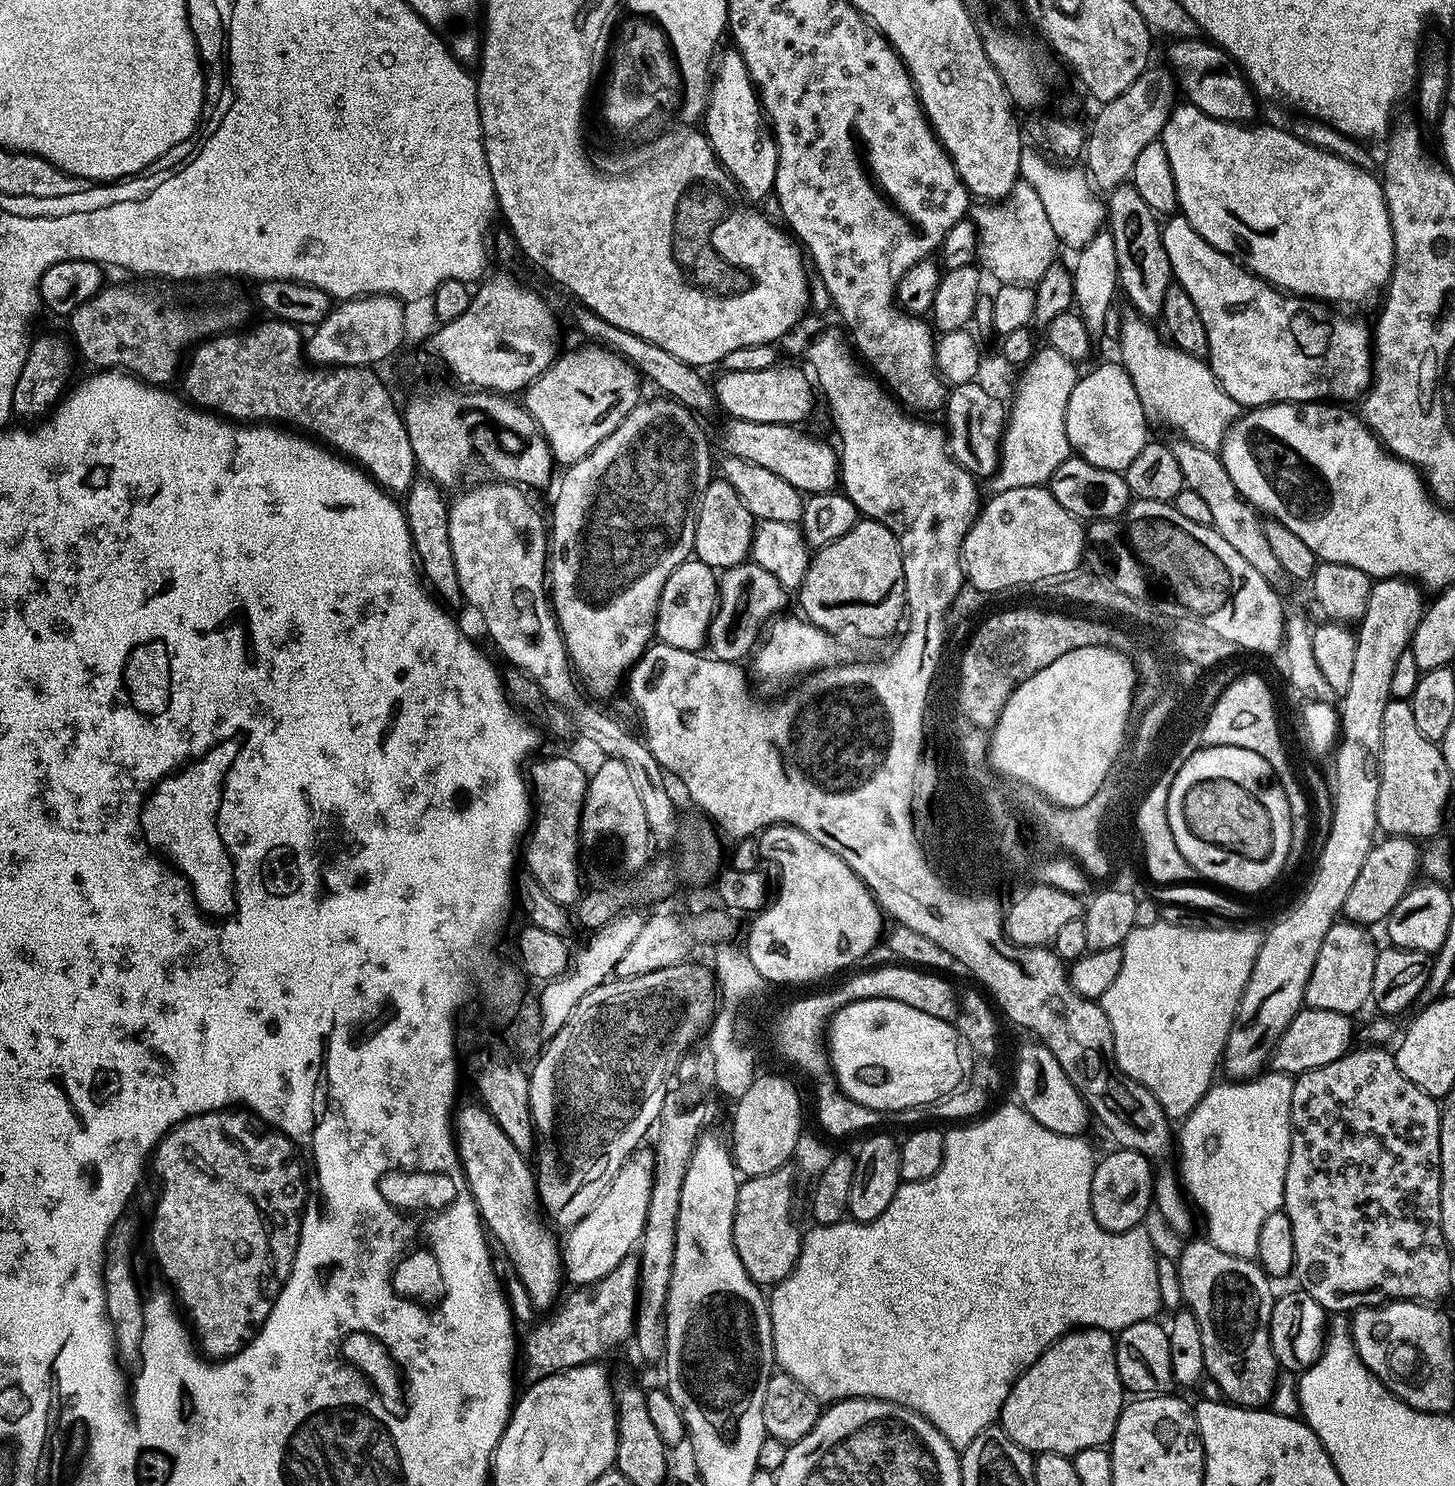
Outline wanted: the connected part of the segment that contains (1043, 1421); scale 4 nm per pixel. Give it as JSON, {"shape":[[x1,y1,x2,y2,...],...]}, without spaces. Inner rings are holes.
{"shape":[[1081,1328,1073,1330,1066,1336,1061,1336,1055,1344,1051,1344,1041,1356,1034,1361,1026,1371,1024,1371,1015,1384,1012,1385,1010,1394,1006,1398,1006,1402,1000,1411,1000,1418,998,1421,999,1427,1004,1427,1003,1435,1012,1443,1022,1446,1027,1452,1033,1454,1049,1454,1048,1452,1057,1452,1060,1456,1071,1458,1077,1452,1083,1452,1087,1448,1099,1448,1107,1445,1114,1433,1116,1433,1116,1424,1120,1420,1120,1414,1126,1407,1126,1389,1120,1382,1120,1375,1118,1374,1118,1366,1116,1365,1116,1341,1113,1333,1104,1331,1098,1328]]}

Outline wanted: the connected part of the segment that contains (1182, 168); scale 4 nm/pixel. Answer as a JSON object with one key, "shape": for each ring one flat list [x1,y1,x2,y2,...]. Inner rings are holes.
{"shape":[[1180,102,1172,108,1162,133,1162,143,1166,158,1172,171,1171,187,1176,187,1176,200,1180,203,1179,211,1192,223,1192,228,1199,236,1217,248,1218,251,1232,257,1232,240,1240,240,1239,263,1255,274,1259,279,1268,281,1273,288,1296,296,1313,296,1316,300,1329,300,1332,304,1349,304,1352,308,1364,308,1376,299,1381,299,1392,276,1392,265,1395,262,1394,234,1391,230,1391,218,1384,196,1381,181,1371,176,1372,172,1343,160,1330,152,1325,152,1306,142,1299,141,1291,131,1280,128,1252,128,1243,123,1228,123,1208,117,1190,103]]}

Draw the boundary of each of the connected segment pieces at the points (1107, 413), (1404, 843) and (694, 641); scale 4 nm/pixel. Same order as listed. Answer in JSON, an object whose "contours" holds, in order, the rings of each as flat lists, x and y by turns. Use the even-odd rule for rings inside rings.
{"contours":[[[1100,364,1089,376,1081,375,1077,379,1068,399,1064,421,1068,441,1071,442,1072,452,1077,457,1102,470,1124,474,1127,473,1128,466,1134,462,1137,454,1150,442,1150,436,1148,436,1148,421,1150,420,1135,392,1133,378,1128,377,1127,370,1123,368,1125,365,1120,364]],[[1391,836,1385,837,1384,841,1377,841,1370,852,1366,856,1366,861,1362,864,1361,873,1358,874,1357,881,1354,882,1354,885,1350,888,1350,893,1347,894,1346,902,1344,903,1344,911,1343,915,1347,921,1351,923,1355,923,1361,926,1373,926,1372,924,1376,924,1378,922,1383,923,1389,916,1392,915,1394,906,1400,904,1405,898,1403,897,1404,894,1407,892,1416,872,1418,874,1418,869,1420,866,1420,850,1416,848,1415,844,1417,844,1411,837,1407,836]],[[689,558,669,576,657,610,655,639,661,644,699,653,718,607,718,576,706,562]]]}

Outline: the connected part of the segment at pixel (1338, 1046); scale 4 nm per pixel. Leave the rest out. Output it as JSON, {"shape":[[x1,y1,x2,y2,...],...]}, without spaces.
{"shape":[[1307,1006,1301,1008,1290,1026,1286,1026,1286,1030,1280,1035,1280,1040,1272,1051,1271,1067,1285,1074,1310,1074,1315,1068,1342,1058,1353,1047,1352,1020,1353,1017,1347,1012,1318,1010]]}

